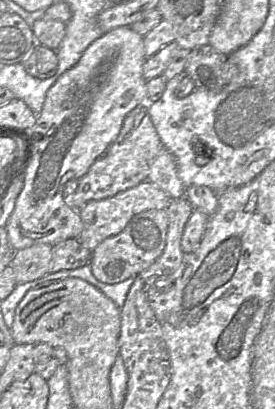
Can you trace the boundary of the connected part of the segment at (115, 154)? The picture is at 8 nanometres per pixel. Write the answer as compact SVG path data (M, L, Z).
M147 104L140 105L127 114L118 137L78 179L76 192L64 198L65 203L79 211L91 200L113 197L119 192L135 187L147 180L154 159L166 148L162 144L148 114Z

